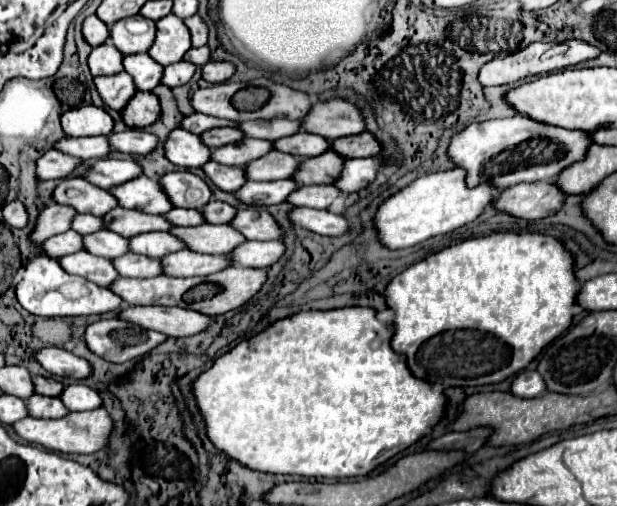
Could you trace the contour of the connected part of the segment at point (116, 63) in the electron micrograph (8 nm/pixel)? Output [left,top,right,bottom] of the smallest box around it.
[88,42,124,76]

